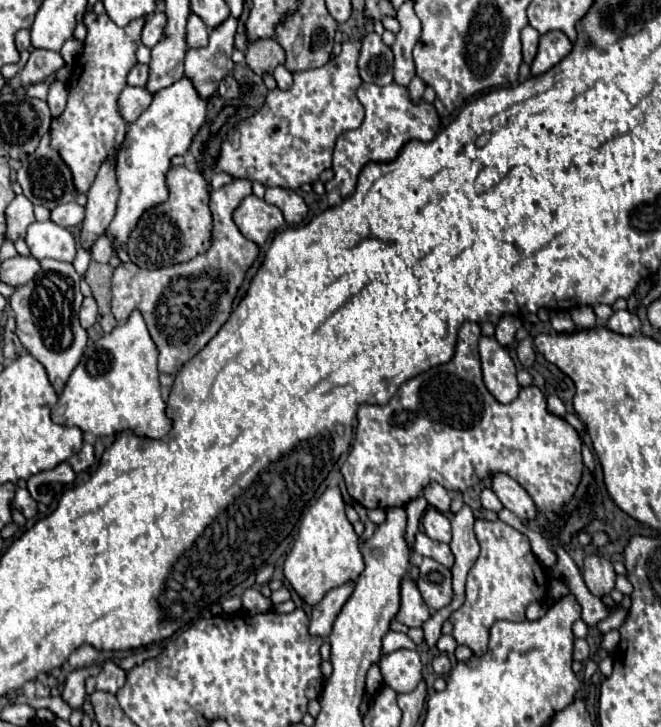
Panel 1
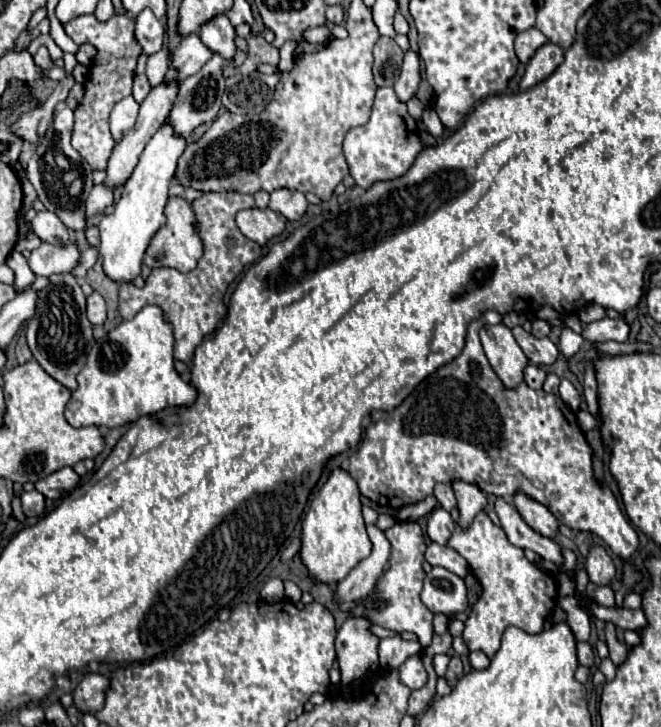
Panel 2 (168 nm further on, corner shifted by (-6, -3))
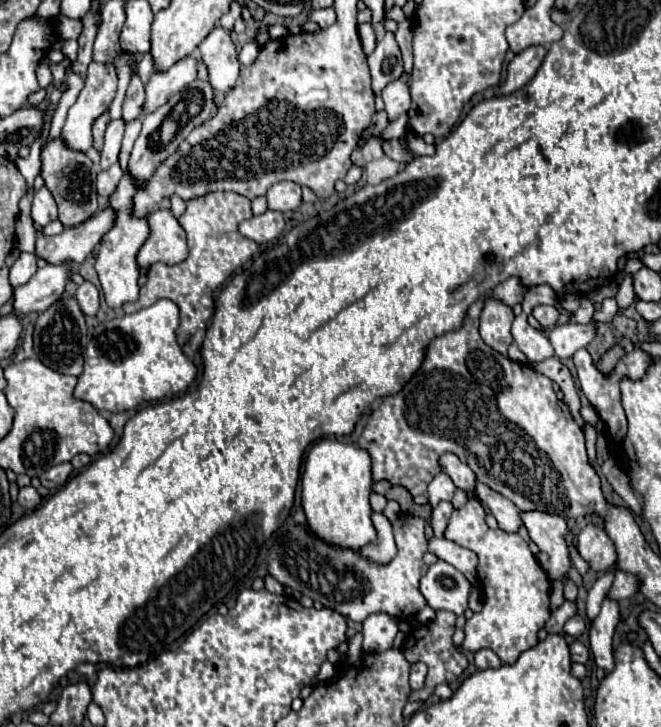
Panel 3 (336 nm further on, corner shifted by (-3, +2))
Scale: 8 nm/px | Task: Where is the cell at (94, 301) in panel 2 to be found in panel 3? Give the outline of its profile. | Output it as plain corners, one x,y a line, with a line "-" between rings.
85,281
79,289
77,289
77,301
79,301
79,307
85,315
91,315
95,317
97,311
99,311
99,305
101,305
101,297
99,297
99,291
93,283

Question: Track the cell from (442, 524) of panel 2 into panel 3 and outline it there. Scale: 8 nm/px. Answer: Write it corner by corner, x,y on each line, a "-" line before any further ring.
441,501
437,507
433,507
433,513
431,513
431,527
435,531
435,537
443,537
443,531
447,527
447,521
451,517
451,511
453,511
453,505
447,503
447,501

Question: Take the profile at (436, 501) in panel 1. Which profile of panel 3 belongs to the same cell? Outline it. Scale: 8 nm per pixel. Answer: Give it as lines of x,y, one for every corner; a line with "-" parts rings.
439,473
429,483
429,503
435,507
439,501
451,501
455,495
455,485
447,473

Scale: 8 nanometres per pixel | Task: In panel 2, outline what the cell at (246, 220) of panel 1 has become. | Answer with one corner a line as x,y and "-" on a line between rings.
252,208
252,210
242,210
236,216
236,224
248,240
264,246
270,238
284,232
286,218
278,212
272,212
270,208
266,208
266,210

